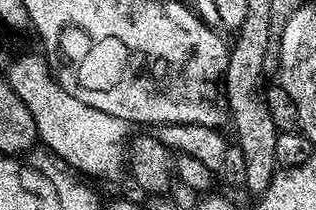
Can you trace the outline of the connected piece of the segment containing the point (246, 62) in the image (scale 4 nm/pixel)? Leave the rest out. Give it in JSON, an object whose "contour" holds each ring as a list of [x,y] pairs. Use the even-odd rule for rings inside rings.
{"contour":[[[259,19],[259,27],[239,26],[234,36],[227,56],[227,73],[225,76],[225,90],[227,92],[227,104],[231,110],[230,122],[235,123],[235,135],[241,151],[245,155],[246,166],[246,190],[262,193],[268,191],[275,172],[279,167],[277,161],[277,137],[279,130],[273,125],[273,117],[269,117],[269,105],[265,82],[263,83],[263,58],[267,55],[267,46],[272,46],[273,23],[263,23]]]}

